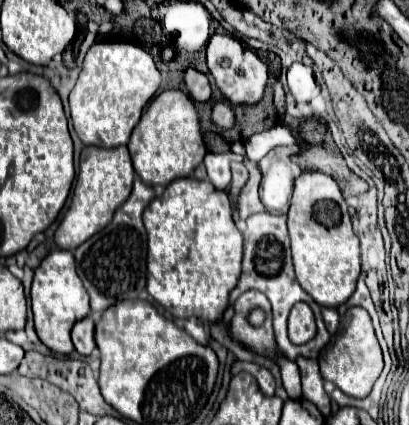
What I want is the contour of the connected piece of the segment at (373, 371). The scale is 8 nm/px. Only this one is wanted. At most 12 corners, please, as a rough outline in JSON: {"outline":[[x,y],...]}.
{"outline":[[363,308],[347,310],[319,356],[323,378],[369,396],[383,370]]}

